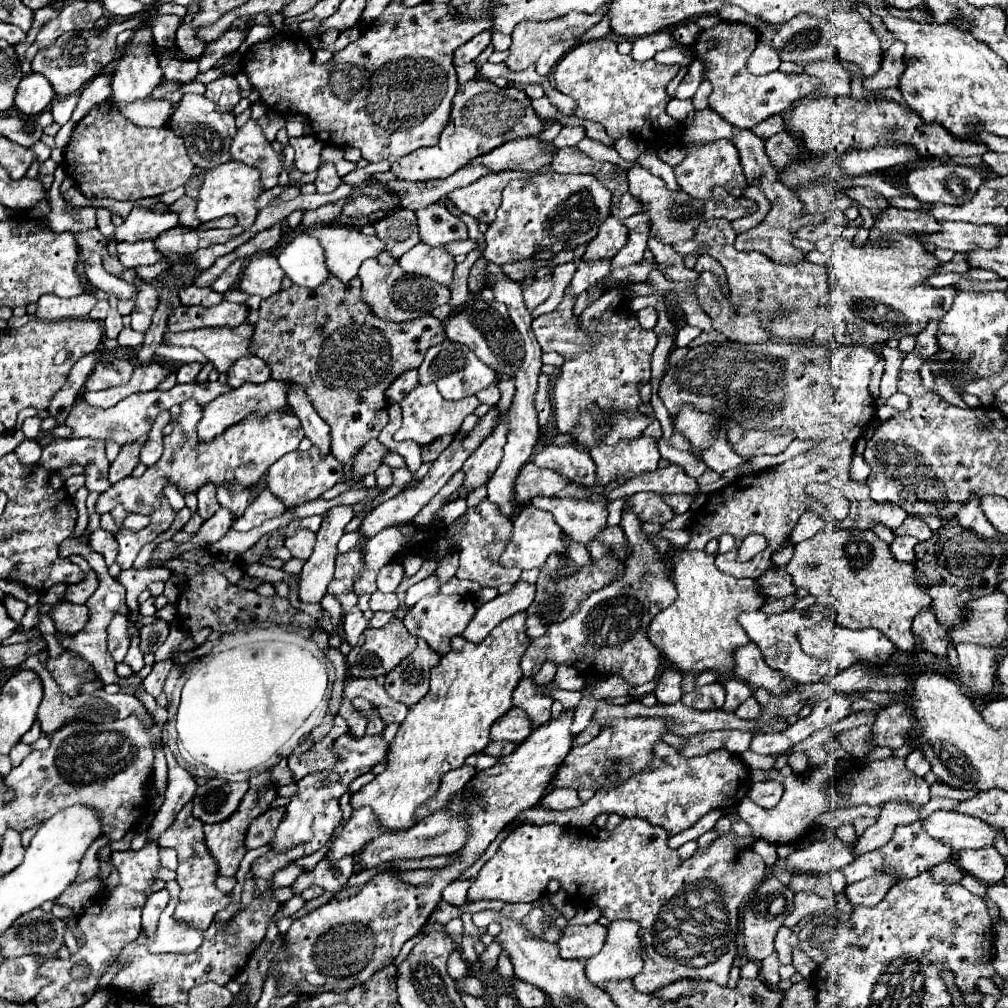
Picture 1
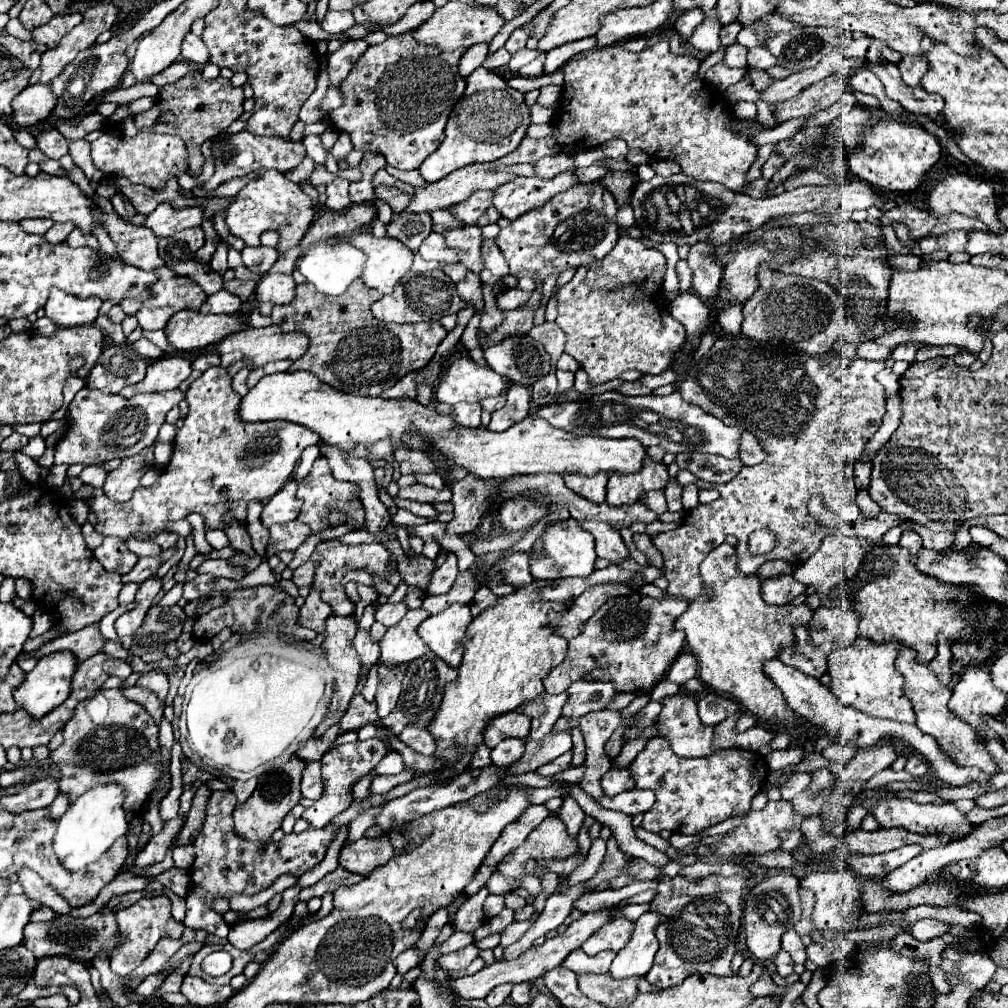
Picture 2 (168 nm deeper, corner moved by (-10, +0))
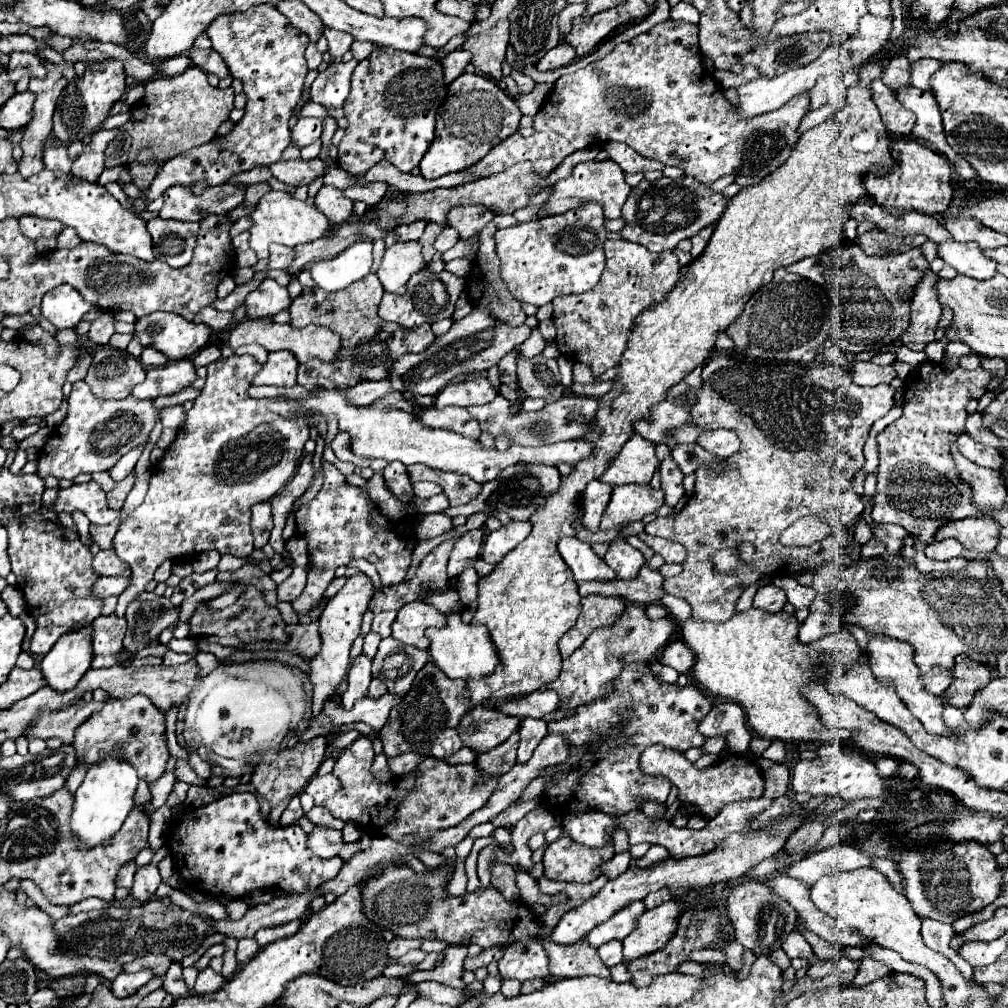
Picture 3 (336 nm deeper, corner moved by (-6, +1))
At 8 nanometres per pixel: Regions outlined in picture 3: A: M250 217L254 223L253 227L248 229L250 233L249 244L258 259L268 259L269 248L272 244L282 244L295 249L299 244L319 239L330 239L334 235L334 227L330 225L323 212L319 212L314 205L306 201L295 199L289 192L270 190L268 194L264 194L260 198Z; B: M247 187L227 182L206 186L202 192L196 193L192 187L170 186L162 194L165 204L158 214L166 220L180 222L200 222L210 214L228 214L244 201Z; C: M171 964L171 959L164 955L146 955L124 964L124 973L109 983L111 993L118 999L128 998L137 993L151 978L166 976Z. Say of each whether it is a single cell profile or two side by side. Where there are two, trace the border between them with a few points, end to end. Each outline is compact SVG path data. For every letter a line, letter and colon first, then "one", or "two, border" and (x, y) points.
A: one
B: one
C: two, border (124, 973), (149, 970), (152, 973), (152, 977)

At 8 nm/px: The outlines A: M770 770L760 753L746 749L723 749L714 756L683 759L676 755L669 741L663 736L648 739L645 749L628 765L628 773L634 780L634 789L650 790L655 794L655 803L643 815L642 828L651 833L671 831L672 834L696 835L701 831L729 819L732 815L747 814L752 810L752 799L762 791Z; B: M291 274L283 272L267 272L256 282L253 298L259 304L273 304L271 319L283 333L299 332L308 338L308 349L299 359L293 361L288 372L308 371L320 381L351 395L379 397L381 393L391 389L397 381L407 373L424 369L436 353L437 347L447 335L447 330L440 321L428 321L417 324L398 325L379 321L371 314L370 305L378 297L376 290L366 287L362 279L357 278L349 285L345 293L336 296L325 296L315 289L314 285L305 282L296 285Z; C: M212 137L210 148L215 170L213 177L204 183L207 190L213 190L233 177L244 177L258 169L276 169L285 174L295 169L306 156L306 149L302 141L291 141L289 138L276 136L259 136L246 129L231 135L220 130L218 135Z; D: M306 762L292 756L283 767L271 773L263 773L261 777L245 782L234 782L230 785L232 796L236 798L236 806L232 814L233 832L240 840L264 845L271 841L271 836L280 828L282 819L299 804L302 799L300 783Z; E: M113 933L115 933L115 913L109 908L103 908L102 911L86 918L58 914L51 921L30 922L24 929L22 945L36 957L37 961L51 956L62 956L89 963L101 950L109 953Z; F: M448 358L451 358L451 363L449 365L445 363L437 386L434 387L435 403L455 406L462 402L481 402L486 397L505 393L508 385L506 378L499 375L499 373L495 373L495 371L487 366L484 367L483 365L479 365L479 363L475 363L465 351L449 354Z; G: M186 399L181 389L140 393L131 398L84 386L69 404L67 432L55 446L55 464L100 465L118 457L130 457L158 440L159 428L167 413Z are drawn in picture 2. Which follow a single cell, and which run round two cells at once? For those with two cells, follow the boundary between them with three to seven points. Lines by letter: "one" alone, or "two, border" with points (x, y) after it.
A: one
B: two, border (296, 285), (294, 297), (288, 303), (276, 304), (274, 306)
C: one
D: two, border (258, 779), (254, 790), (237, 807)
E: one
F: one
G: one

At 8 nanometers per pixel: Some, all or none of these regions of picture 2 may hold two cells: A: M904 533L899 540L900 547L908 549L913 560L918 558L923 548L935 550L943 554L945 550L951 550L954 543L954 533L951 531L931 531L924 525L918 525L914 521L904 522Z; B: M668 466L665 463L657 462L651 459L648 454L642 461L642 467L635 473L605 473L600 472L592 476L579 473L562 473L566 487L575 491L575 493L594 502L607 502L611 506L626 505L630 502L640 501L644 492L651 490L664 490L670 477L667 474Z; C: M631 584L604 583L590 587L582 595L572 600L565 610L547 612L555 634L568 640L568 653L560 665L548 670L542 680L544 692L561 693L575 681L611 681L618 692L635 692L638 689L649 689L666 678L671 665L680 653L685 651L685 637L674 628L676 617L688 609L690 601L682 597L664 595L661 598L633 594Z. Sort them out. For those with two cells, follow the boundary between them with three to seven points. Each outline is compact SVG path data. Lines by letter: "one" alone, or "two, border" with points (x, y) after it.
A: two, border (904, 530), (915, 532), (921, 538), (924, 547)
B: two, border (608, 474), (605, 486), (606, 501)
C: two, border (633, 594), (611, 596), (579, 628), (579, 631), (568, 640)

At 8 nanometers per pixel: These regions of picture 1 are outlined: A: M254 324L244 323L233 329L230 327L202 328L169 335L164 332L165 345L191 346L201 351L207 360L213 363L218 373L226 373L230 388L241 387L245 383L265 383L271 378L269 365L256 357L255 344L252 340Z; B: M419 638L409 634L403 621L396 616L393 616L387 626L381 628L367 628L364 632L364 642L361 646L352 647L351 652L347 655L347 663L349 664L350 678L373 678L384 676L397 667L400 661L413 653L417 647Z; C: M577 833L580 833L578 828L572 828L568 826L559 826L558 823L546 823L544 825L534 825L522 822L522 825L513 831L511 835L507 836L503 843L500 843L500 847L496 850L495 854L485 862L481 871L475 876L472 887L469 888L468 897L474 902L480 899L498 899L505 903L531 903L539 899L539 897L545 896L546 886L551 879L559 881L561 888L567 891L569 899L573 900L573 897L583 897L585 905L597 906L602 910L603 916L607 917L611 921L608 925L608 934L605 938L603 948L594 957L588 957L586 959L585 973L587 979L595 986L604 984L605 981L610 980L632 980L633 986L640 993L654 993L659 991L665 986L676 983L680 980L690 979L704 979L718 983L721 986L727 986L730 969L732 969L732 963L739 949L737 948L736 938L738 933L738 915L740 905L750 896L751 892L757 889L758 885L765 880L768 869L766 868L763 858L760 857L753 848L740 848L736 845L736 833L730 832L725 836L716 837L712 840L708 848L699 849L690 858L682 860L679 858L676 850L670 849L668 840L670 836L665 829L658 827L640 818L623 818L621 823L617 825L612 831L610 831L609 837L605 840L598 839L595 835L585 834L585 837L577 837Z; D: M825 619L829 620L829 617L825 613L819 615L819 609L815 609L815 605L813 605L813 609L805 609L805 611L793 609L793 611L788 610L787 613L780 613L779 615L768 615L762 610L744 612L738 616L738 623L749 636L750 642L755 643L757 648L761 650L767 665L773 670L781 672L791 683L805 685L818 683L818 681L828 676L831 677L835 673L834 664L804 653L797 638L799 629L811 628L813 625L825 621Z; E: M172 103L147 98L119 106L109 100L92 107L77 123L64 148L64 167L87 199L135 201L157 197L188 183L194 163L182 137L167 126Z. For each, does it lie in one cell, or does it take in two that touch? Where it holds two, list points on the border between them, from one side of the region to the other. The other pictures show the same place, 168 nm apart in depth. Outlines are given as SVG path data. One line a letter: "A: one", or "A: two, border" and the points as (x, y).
A: two, border (255, 356), (242, 356), (228, 369), (227, 373)
B: one
C: two, border (611, 922), (615, 919), (630, 919), (639, 926), (637, 934), (643, 963), (631, 979)
D: one
E: two, border (118, 106), (117, 109), (122, 114), (139, 126), (157, 127), (166, 125)

